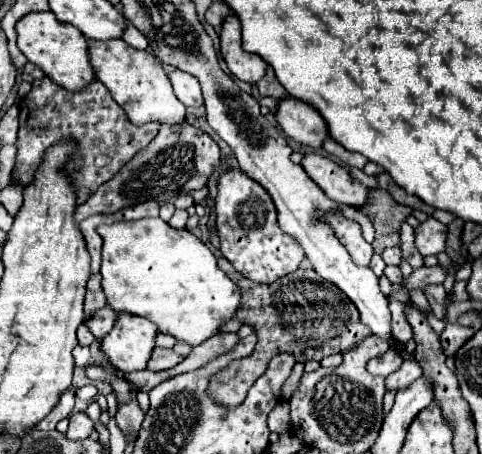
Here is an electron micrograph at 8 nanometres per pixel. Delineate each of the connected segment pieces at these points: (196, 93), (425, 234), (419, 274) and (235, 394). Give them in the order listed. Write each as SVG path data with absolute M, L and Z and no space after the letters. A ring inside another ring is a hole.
M174 69L168 77L172 81L176 97L186 107L200 107L200 105L204 105L204 99L202 99L202 93L200 93L200 85L198 85L196 77L192 77L192 75L184 73L184 71L178 71L178 69Z
M434 217L424 221L414 233L416 233L416 247L424 257L426 255L438 255L438 253L446 251L448 227L442 225L440 221L436 221Z
M420 267L420 269L414 269L412 275L402 285L406 289L422 289L426 285L444 283L444 279L446 279L444 267Z
M232 361L224 369L220 369L208 385L208 393L214 397L214 403L222 403L230 409L230 405L238 407L250 385L264 375L268 361Z

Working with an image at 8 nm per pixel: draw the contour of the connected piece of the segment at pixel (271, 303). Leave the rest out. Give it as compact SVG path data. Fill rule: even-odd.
M218 259L218 267L240 287L240 309L234 319L254 327L258 337L258 353L270 355L290 353L296 361L322 361L334 353L346 353L370 335L370 329L360 323L360 313L336 285L320 279L312 269L298 269L270 285L260 285L242 277L226 259Z

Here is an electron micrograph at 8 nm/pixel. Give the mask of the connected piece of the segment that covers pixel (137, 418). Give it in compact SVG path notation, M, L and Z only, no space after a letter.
M130 385L132 389L132 395L130 395L130 401L126 403L118 403L118 411L116 411L116 425L126 431L126 429L134 429L138 431L140 429L140 423L144 419L144 413L138 405L138 399L136 399L136 393L138 389L134 385Z

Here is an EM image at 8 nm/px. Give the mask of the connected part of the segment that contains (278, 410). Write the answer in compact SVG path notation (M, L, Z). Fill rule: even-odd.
M278 403L270 417L268 417L268 427L270 431L288 431L290 429L290 405L288 403Z

